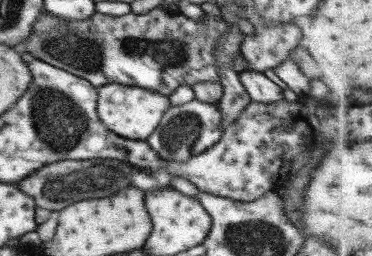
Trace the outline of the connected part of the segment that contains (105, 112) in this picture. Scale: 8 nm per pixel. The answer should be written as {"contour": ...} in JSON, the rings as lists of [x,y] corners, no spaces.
{"contour":[[[109,83],[97,89],[97,117],[101,123],[113,131],[119,137],[133,139],[137,141],[146,141],[149,133],[157,127],[161,115],[169,109],[170,103],[165,95],[153,90],[147,91],[147,88],[139,86],[119,85],[119,83]]]}

